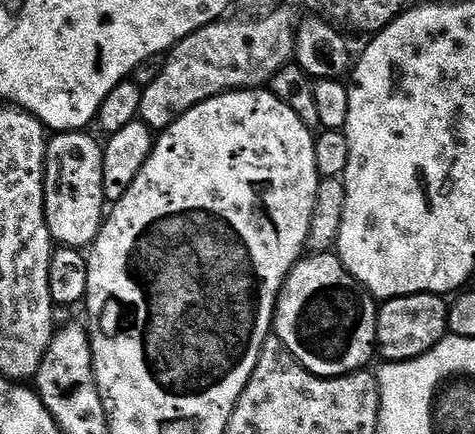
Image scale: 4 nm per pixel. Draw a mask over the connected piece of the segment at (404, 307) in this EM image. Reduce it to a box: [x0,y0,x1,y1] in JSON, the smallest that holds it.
[377,295,449,363]

